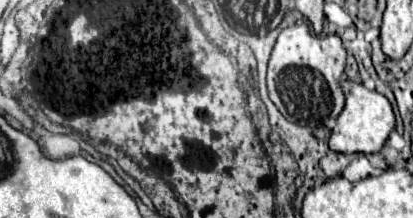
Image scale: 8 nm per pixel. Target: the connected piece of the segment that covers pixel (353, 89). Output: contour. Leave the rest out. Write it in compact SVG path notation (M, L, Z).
M343 80L341 88L345 92L345 108L337 118L337 126L331 130L329 148L333 152L343 152L343 154L351 154L351 152L375 154L375 152L379 152L395 128L395 114L393 114L389 100L375 90L367 90L359 82Z

